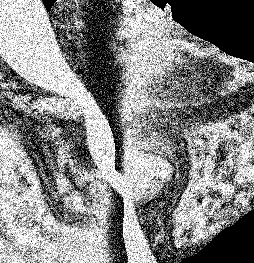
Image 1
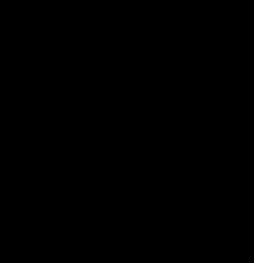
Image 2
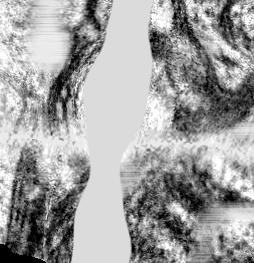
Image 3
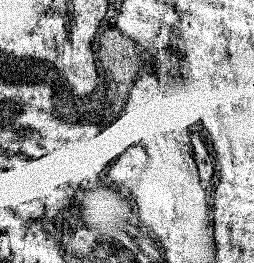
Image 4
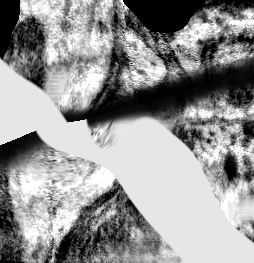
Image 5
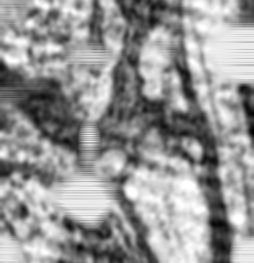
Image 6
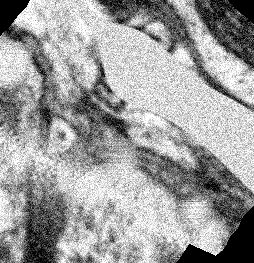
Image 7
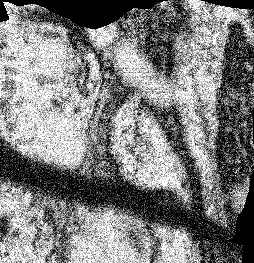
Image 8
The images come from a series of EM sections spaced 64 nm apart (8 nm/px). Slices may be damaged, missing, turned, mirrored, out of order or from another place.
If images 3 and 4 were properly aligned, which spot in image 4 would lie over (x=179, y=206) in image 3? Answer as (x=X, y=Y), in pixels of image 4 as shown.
(x=82, y=236)

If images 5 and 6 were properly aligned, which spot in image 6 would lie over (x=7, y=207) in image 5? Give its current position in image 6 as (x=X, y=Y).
(x=209, y=223)

